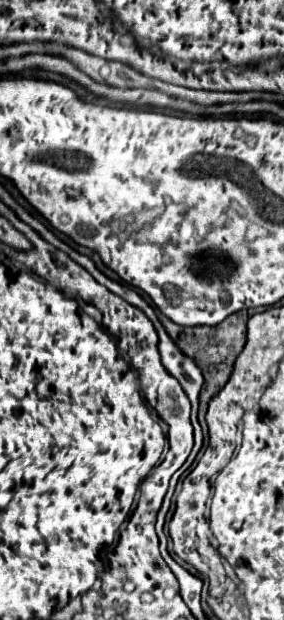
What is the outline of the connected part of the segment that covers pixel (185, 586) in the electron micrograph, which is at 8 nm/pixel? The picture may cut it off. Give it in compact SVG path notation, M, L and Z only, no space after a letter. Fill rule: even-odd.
M160 521L156 523L156 527L158 527L158 537L160 537L160 553L162 553L162 557L164 557L164 561L168 563L168 567L172 569L172 573L176 575L176 579L178 579L178 583L180 583L180 595L182 597L186 597L186 601L198 601L198 593L202 593L202 579L198 577L198 575L192 575L188 569L184 569L182 565L178 565L172 557L170 557L170 553L168 553L168 549L166 549L166 535L162 533L162 529L160 529Z

